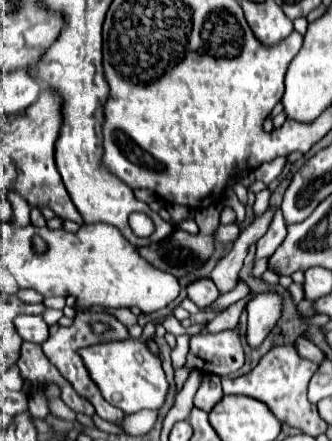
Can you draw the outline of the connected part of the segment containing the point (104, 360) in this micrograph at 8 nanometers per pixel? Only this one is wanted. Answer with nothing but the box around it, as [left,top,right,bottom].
[81,316,169,414]

